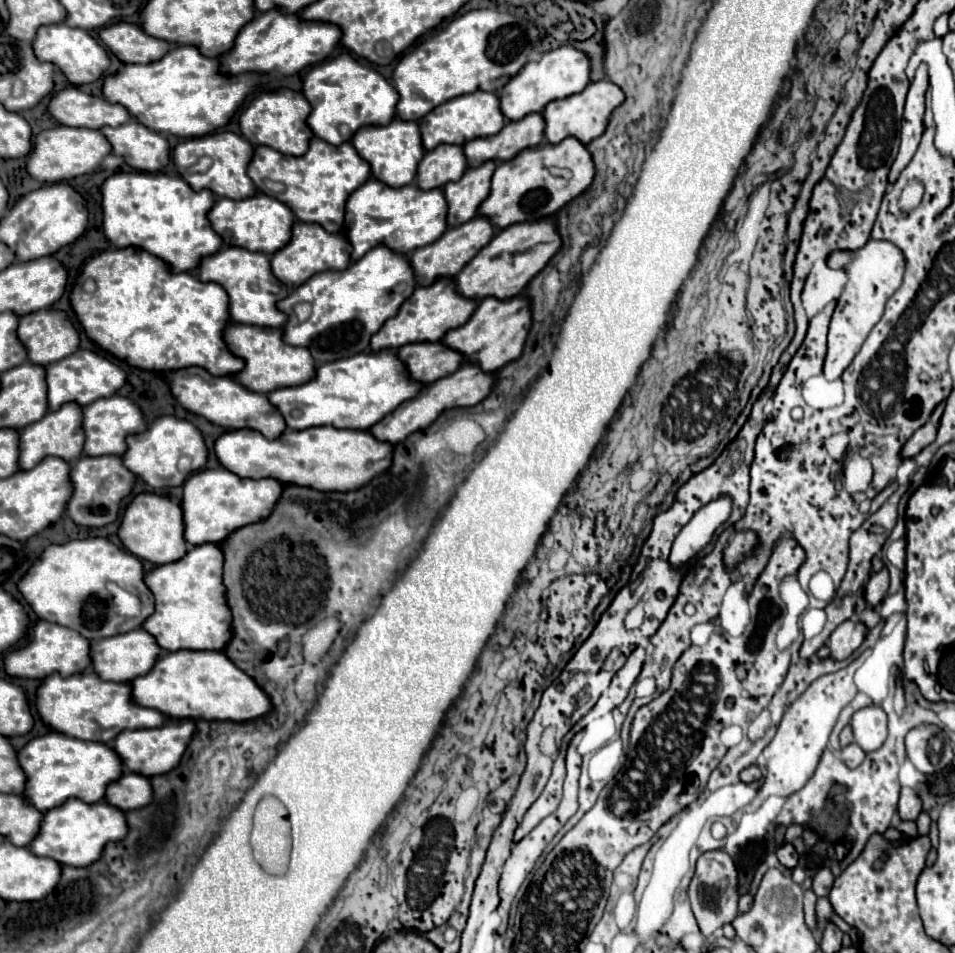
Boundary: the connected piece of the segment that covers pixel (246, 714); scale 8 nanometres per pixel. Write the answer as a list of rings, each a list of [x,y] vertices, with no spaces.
[[[164,652],[148,674],[132,682],[132,696],[136,704],[160,710],[172,718],[246,722],[272,710],[268,694],[246,672],[234,666],[224,652]]]

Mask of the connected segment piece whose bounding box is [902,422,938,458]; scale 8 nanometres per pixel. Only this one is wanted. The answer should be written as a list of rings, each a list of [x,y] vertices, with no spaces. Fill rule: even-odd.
[[[926,422],[922,428],[918,428],[912,438],[906,442],[904,450],[902,450],[902,456],[908,458],[908,456],[916,456],[922,448],[926,448],[928,444],[934,442],[936,438],[936,432],[938,432],[938,426],[932,424],[932,422]]]

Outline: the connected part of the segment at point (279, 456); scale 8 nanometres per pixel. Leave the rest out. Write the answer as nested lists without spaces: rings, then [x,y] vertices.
[[[318,426],[318,428],[308,428],[308,430],[286,430],[278,440],[266,440],[260,432],[244,428],[244,430],[234,430],[226,432],[220,436],[214,444],[216,456],[222,462],[224,468],[230,472],[250,478],[250,480],[260,480],[260,478],[276,478],[282,484],[296,484],[296,486],[308,486],[320,492],[350,492],[366,486],[372,478],[388,472],[392,464],[392,454],[394,446],[390,442],[380,442],[376,440],[368,430],[340,430],[334,426]]]

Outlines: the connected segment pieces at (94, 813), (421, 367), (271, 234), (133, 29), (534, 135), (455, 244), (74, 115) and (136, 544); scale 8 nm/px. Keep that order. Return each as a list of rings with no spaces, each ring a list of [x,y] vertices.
[[[70,798],[62,806],[52,808],[44,814],[40,832],[30,844],[30,850],[36,856],[48,856],[60,864],[90,866],[102,856],[102,850],[108,842],[118,842],[126,834],[128,834],[128,824],[120,808],[114,808],[106,800],[100,800],[96,804],[86,804],[82,800]]]
[[[414,342],[398,350],[408,374],[418,382],[434,382],[456,372],[464,360],[458,350],[442,342]]]
[[[258,192],[252,198],[244,198],[244,200],[218,198],[208,218],[212,222],[212,228],[216,230],[216,234],[220,234],[226,246],[250,248],[254,252],[262,252],[268,256],[282,250],[290,242],[292,226],[296,222],[294,212],[284,202],[280,202],[274,196],[262,194],[262,192]]]
[[[118,22],[100,32],[102,42],[126,64],[150,64],[160,60],[172,44],[148,36],[140,26]]]
[[[532,112],[522,120],[508,122],[498,134],[476,138],[464,144],[468,166],[480,166],[486,160],[498,158],[502,162],[514,158],[524,148],[534,148],[544,142],[544,116],[542,112]]]
[[[476,216],[466,224],[448,228],[436,242],[422,246],[410,254],[410,262],[416,274],[416,284],[430,286],[438,276],[456,276],[478,254],[478,250],[484,248],[494,238],[494,234],[496,234],[494,224],[484,216]]]
[[[70,86],[50,100],[50,114],[64,126],[102,128],[120,126],[132,116],[122,104],[110,104],[104,96],[90,96]]]
[[[156,494],[136,496],[132,504],[126,508],[124,520],[120,524],[120,540],[134,556],[138,556],[140,560],[148,560],[156,566],[182,560],[188,552],[188,544],[184,540],[182,508],[172,500]]]

